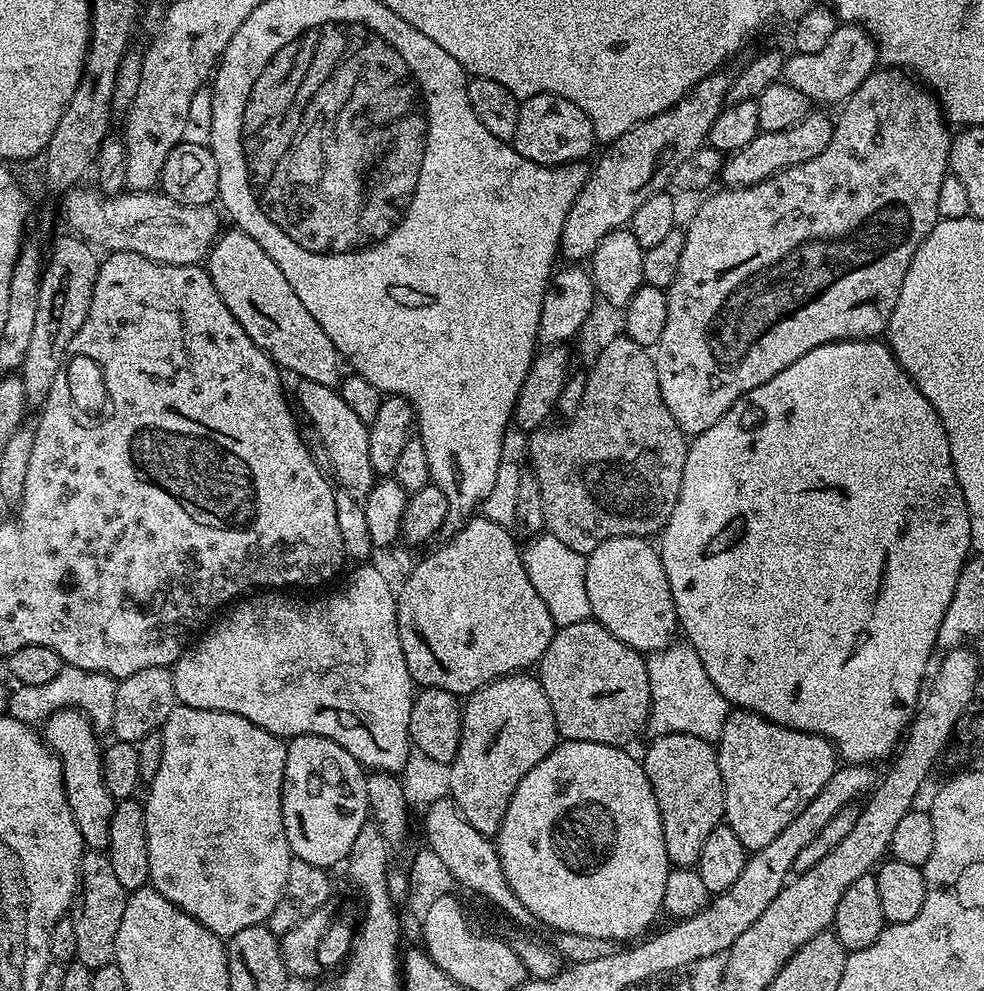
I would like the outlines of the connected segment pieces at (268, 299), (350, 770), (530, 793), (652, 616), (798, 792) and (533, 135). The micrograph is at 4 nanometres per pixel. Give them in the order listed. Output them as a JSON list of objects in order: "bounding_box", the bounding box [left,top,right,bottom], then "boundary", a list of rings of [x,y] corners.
[{"bounding_box":[206,226,342,388],"boundary":[[[235,226],[229,229],[216,237],[206,261],[214,290],[218,290],[222,302],[226,302],[226,310],[238,318],[242,330],[250,334],[250,342],[267,352],[285,373],[293,372],[300,380],[336,388],[342,379],[342,357],[334,342],[326,338],[326,330],[322,330],[322,326],[314,322],[314,314],[302,306],[298,294],[294,294],[294,286],[290,286],[286,274],[278,270],[278,262],[274,262],[250,234]]]},{"bounding_box":[282,736,369,870],"boundary":[[[293,736],[287,741],[282,782],[282,818],[295,859],[325,870],[347,861],[358,830],[369,823],[366,772],[338,742],[321,736]]]},{"bounding_box":[494,740,670,942],"boundary":[[[577,740],[557,743],[556,749],[518,782],[494,843],[506,882],[518,894],[518,902],[537,922],[549,924],[556,932],[632,942],[643,937],[653,927],[656,915],[661,915],[670,871],[662,818],[643,763],[623,747]]]},{"bounding_box":[586,536,678,654],"boundary":[[[619,536],[610,538],[586,556],[586,598],[590,598],[592,616],[614,638],[626,642],[634,651],[641,654],[657,652],[667,644],[673,643],[677,635],[678,625],[676,611],[670,594],[670,582],[666,578],[666,570],[660,561],[660,553],[655,543],[649,542],[643,536]]]},{"bounding_box":[715,708,838,852],"boundary":[[[736,708],[729,711],[726,718],[726,726],[722,726],[722,734],[715,745],[718,770],[722,774],[722,786],[724,787],[724,818],[734,834],[738,834],[738,842],[749,852],[757,852],[762,846],[766,846],[830,782],[838,767],[838,753],[831,742],[818,734],[799,732],[793,728],[787,728],[781,724],[767,720],[756,712],[748,712],[745,708]]]},{"bounding_box":[510,92,597,164],"boundary":[[[543,92],[529,100],[519,101],[517,129],[510,141],[512,147],[522,154],[522,158],[530,158],[530,162],[539,164],[573,164],[575,160],[584,160],[592,152],[592,144],[597,138],[592,132],[590,118],[574,106],[566,98],[558,98],[549,92]]]}]

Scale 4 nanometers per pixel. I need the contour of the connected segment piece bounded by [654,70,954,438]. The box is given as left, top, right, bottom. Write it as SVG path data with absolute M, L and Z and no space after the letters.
M884 71L888 72L871 72L866 82L862 82L862 86L858 86L858 90L854 90L854 94L843 101L839 109L840 117L835 117L832 126L830 146L826 146L826 150L822 150L818 158L790 166L745 188L724 186L719 189L721 192L713 191L708 194L713 196L706 197L697 206L692 221L686 224L678 274L674 274L674 282L666 290L666 326L654 349L662 402L666 402L666 410L670 410L674 422L678 422L685 436L691 438L710 430L710 426L714 426L714 422L718 422L718 418L722 418L722 414L726 414L726 410L730 410L730 406L734 406L734 402L738 402L742 394L754 390L754 386L770 382L770 378L774 378L774 374L782 374L786 366L794 366L794 362L798 362L802 354L810 354L810 350L818 346L839 340L870 340L879 337L887 329L888 319L902 290L902 278L906 278L906 270L910 270L910 262L918 246L922 246L926 234L930 234L930 230L940 219L938 190L942 187L942 178L950 172L948 159L954 136L939 99L927 87L921 86L903 71Z

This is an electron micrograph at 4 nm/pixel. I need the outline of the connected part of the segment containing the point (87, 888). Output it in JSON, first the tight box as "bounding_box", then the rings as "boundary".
{"bounding_box":[70,850,129,969],"boundary":[[[100,850],[85,851],[80,860],[78,899],[70,912],[70,919],[74,922],[74,935],[78,941],[76,960],[79,963],[91,969],[113,963],[116,954],[114,942],[118,938],[118,926],[122,923],[129,895],[118,883],[108,856]]]}

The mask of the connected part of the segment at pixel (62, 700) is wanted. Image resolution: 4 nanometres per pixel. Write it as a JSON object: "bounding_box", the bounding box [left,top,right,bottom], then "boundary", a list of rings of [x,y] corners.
{"bounding_box":[7,665,117,731],"boundary":[[[63,665],[51,682],[39,686],[20,684],[13,687],[8,697],[7,715],[23,720],[25,724],[35,725],[64,708],[76,708],[88,717],[94,728],[109,731],[114,718],[116,688],[117,681],[108,675]]]}

